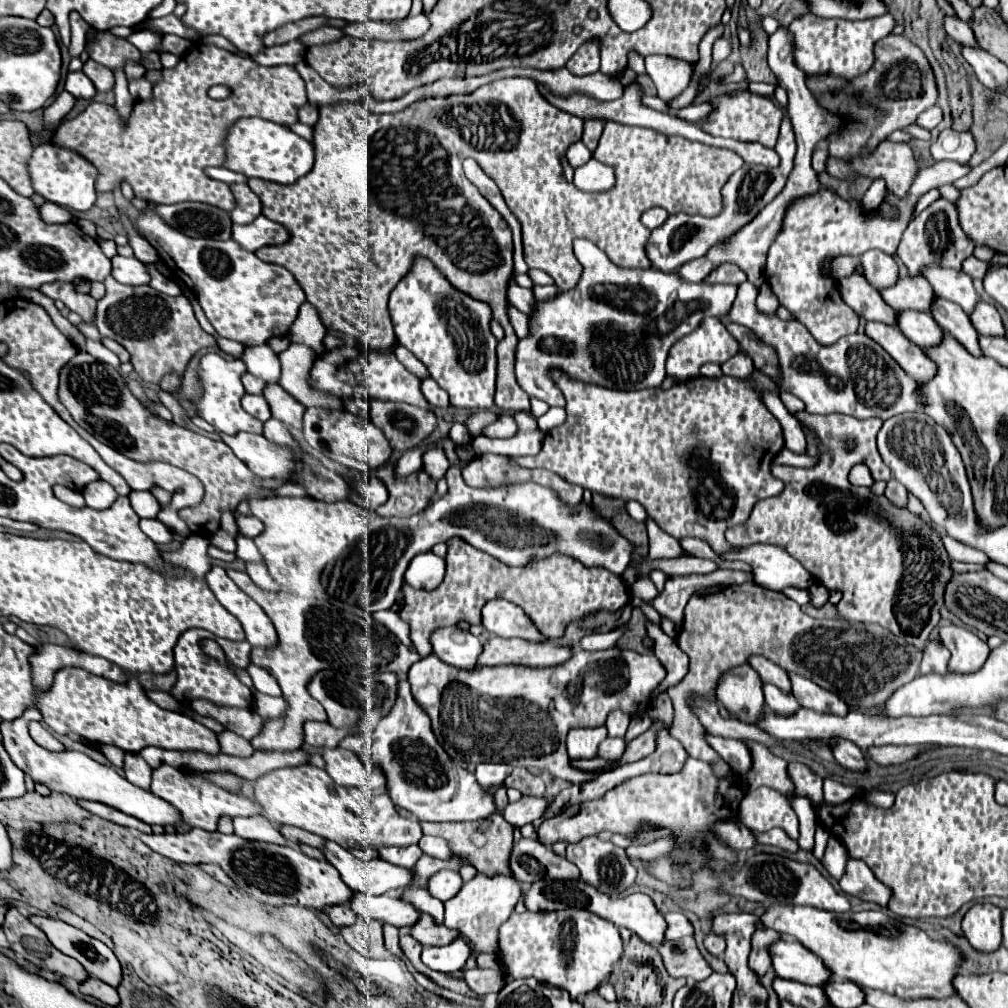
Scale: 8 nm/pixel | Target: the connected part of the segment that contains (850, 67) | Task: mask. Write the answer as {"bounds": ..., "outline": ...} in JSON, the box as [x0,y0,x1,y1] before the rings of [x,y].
{"bounds":[789,15,895,79],"outline":[[[803,15],[789,25],[789,31],[795,35],[795,61],[797,67],[805,73],[831,73],[835,77],[853,79],[863,75],[873,65],[873,45],[887,37],[895,27],[891,15],[881,15],[865,21],[847,21],[847,19],[823,19],[817,15]]]}

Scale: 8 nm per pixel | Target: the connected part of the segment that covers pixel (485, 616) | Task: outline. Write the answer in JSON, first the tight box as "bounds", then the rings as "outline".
{"bounds":[481,601,541,641],"outline":[[[489,601],[481,609],[481,623],[491,635],[499,637],[523,637],[527,641],[541,641],[537,627],[531,619],[509,601]]]}

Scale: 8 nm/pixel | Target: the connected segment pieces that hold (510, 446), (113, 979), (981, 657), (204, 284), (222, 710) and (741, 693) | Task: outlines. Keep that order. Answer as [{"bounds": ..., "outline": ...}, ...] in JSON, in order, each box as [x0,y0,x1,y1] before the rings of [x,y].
[{"bounds":[473,411,543,457],"outline":[[[517,411],[515,415],[519,433],[509,439],[489,439],[489,437],[475,437],[473,447],[477,455],[483,453],[497,453],[497,455],[511,455],[511,457],[523,457],[523,455],[535,455],[541,449],[543,433],[537,427],[537,421],[523,411]]]},{"bounds":[29,917,123,987],"outline":[[[29,917],[33,925],[37,925],[51,945],[61,953],[77,959],[89,975],[99,981],[105,981],[111,987],[117,987],[123,979],[123,969],[115,953],[103,945],[101,941],[85,935],[83,931],[49,917]]]},{"bounds":[939,625,991,673],"outline":[[[945,625],[939,629],[941,643],[951,651],[949,669],[957,673],[973,673],[987,661],[987,653],[991,651],[979,635],[959,625]]]},{"bounds":[135,203,305,347],"outline":[[[149,203],[141,211],[135,227],[157,251],[169,257],[169,263],[181,273],[183,283],[193,289],[209,323],[221,337],[249,347],[263,345],[273,335],[287,335],[301,303],[305,303],[305,293],[285,267],[261,261],[255,253],[245,251],[233,239],[217,241],[209,237],[187,237],[161,221],[155,213],[155,203]]]},{"bounds":[189,699,263,741],"outline":[[[195,699],[189,703],[193,711],[197,711],[199,715],[205,717],[213,717],[215,721],[219,721],[225,729],[245,737],[247,741],[251,741],[263,725],[263,719],[253,711],[253,709],[237,709],[237,707],[223,707],[223,705],[215,705],[211,701],[203,701],[203,699]]]},{"bounds":[715,665,765,723],"outline":[[[737,665],[723,673],[723,677],[719,677],[715,697],[731,713],[731,717],[743,723],[755,723],[765,707],[763,681],[749,665]]]}]

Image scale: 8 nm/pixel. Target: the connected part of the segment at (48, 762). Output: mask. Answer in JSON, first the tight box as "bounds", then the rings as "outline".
{"bounds":[1,707,181,825],"outline":[[[27,707],[23,717],[15,719],[15,721],[3,721],[1,723],[1,733],[3,733],[3,745],[7,749],[7,753],[11,753],[13,761],[23,761],[23,773],[31,775],[31,779],[37,783],[45,783],[51,785],[55,783],[55,791],[57,793],[65,793],[71,795],[75,799],[91,799],[91,801],[99,801],[105,803],[109,807],[115,807],[127,815],[133,815],[149,825],[179,825],[181,823],[181,815],[175,811],[173,805],[169,805],[167,801],[155,797],[151,791],[145,791],[141,787],[135,787],[133,783],[129,783],[125,777],[117,775],[113,767],[105,767],[97,761],[93,761],[91,757],[87,757],[85,753],[77,753],[77,751],[61,751],[61,753],[51,753],[43,747],[39,747],[29,731],[27,731],[27,723],[29,721],[41,721],[41,713],[37,707]]]}

